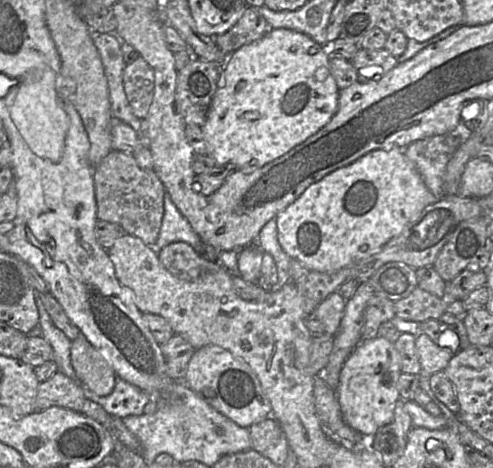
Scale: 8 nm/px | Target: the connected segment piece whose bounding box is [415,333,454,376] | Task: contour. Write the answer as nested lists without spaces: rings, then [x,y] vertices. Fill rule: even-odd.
[[[424,333],[415,336],[415,349],[421,367],[419,375],[430,376],[443,371],[454,353],[446,352]]]

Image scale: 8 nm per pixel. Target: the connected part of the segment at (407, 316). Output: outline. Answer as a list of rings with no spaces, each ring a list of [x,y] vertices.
[[[417,286],[407,297],[394,302],[394,312],[404,320],[423,322],[437,320],[445,312],[446,305],[446,298],[439,298]]]

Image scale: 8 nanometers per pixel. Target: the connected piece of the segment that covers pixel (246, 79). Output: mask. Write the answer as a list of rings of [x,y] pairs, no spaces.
[[[273,28],[262,38],[245,44],[235,50],[231,54],[227,64],[226,61],[220,63],[223,65],[223,72],[219,78],[216,92],[212,98],[206,121],[204,125],[201,126],[202,133],[208,144],[207,155],[212,156],[217,165],[233,166],[234,170],[250,173],[284,155],[295,146],[304,142],[308,137],[315,134],[330,121],[338,107],[339,88],[330,73],[329,59],[330,56],[323,50],[323,47],[312,38],[301,32],[286,28]]]

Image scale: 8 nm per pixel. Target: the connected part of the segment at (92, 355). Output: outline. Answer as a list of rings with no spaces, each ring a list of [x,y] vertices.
[[[81,333],[71,342],[71,363],[78,380],[98,396],[112,393],[116,372]]]

